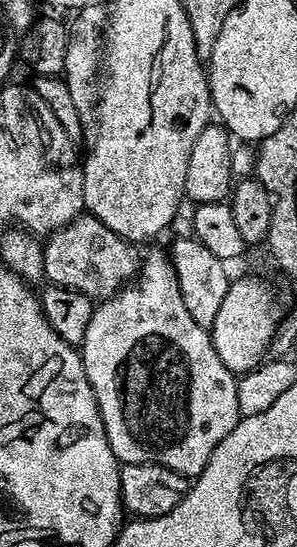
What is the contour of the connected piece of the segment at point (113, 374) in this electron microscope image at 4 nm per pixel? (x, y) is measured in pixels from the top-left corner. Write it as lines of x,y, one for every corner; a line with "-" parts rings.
165,249
154,250
141,259
138,273
129,284
117,290
111,298
99,301
94,307
92,320
88,320
88,332
84,332
84,340
80,347
84,372
88,376
88,384
92,384
92,392
96,396
96,404
100,408
100,416
104,420
104,432
112,452
122,464
148,464
155,462
161,466
172,468
172,472
180,472
187,476
197,476
208,464
216,444
236,428
239,420
238,412
238,378
228,368
224,368
224,360
216,356
216,348
210,339
207,327
196,324
184,305
184,296
180,296
180,284
176,280
176,268
170,263
169,253

